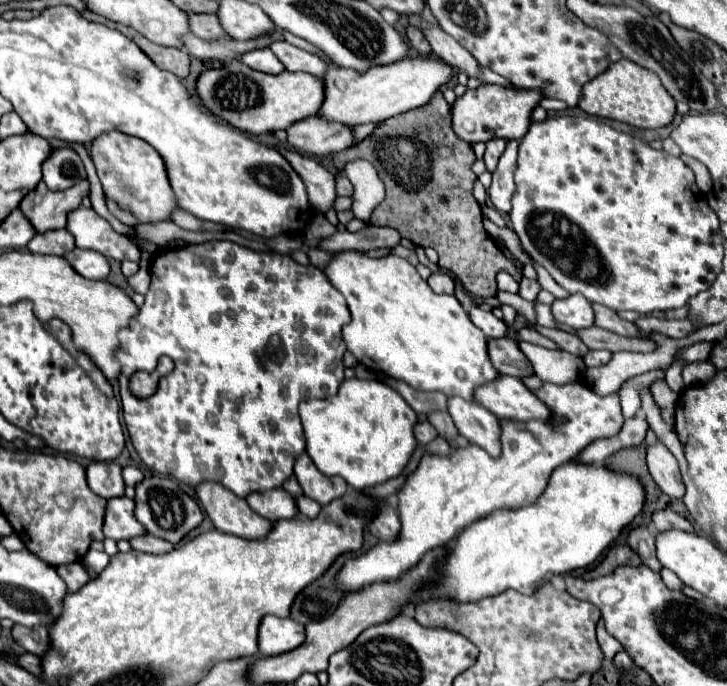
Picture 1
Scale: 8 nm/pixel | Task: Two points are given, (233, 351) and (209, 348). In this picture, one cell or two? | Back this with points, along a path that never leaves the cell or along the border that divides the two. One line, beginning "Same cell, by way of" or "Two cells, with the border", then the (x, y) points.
Same cell, by way of (221, 353)

